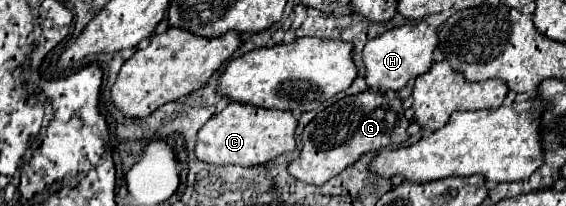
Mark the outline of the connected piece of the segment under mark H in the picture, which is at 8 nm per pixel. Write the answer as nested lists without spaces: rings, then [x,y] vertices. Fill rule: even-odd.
[[[410,21],[402,27],[384,31],[382,35],[370,39],[364,45],[364,65],[366,65],[366,83],[372,91],[388,93],[400,91],[410,79],[426,73],[432,67],[432,53],[438,45],[438,31],[426,21]]]

